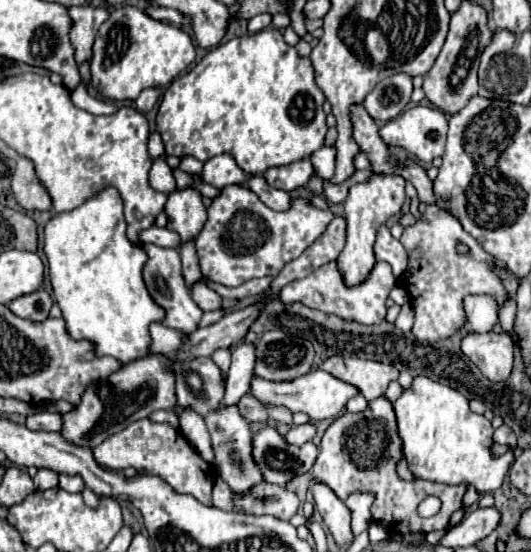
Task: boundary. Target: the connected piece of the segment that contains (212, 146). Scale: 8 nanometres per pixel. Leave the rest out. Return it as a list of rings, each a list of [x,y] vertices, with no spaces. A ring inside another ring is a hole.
[[[264,29],[218,45],[214,51],[208,51],[202,61],[184,75],[184,79],[174,79],[162,97],[156,123],[160,135],[164,135],[166,155],[176,155],[180,159],[190,155],[208,161],[210,157],[228,153],[246,175],[260,175],[270,167],[282,167],[306,159],[324,145],[328,127],[322,105],[324,93],[314,83],[310,59],[298,57],[296,49],[284,43],[278,29]]]

